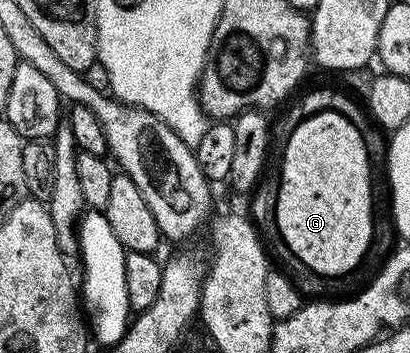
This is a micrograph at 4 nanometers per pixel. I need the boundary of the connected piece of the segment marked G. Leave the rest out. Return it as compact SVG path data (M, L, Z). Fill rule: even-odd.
M317 112L301 120L285 137L286 153L282 156L282 185L278 188L276 209L278 229L296 258L322 278L352 271L365 258L374 236L375 193L370 179L370 155L366 152L362 128L352 121L350 116L341 116L339 112Z

